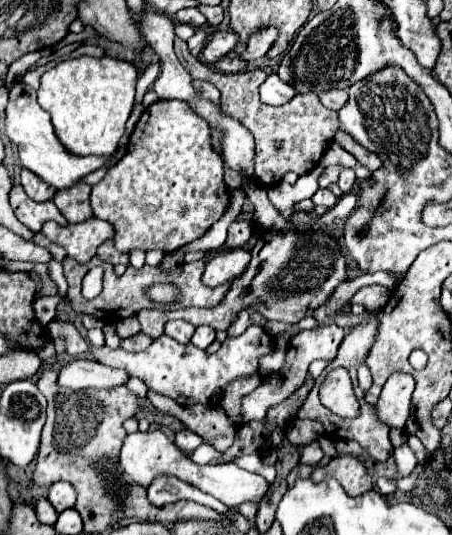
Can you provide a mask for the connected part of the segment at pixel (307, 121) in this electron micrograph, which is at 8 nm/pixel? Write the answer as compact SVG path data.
M175 38L175 54L191 78L201 78L215 84L221 92L221 110L229 114L229 118L237 118L255 138L255 160L253 160L253 180L263 186L275 186L283 174L295 172L298 176L313 170L321 160L325 148L333 142L335 132L339 130L337 112L327 110L319 96L297 94L291 102L283 106L267 106L261 102L257 94L257 86L265 81L267 74L263 70L247 70L237 74L223 74L213 70L211 66L193 58L187 50L187 42Z

